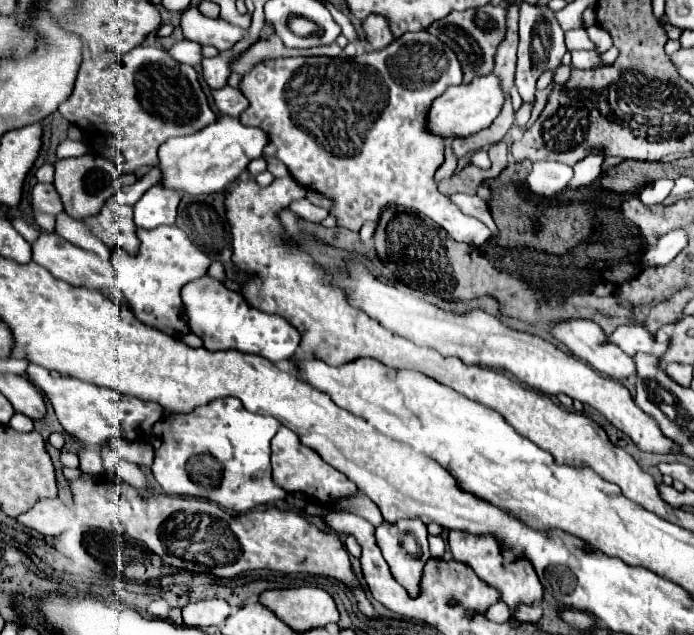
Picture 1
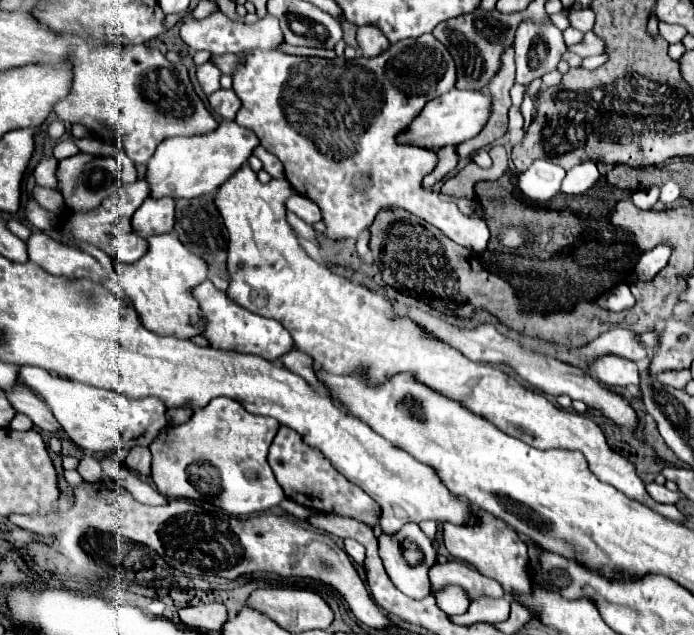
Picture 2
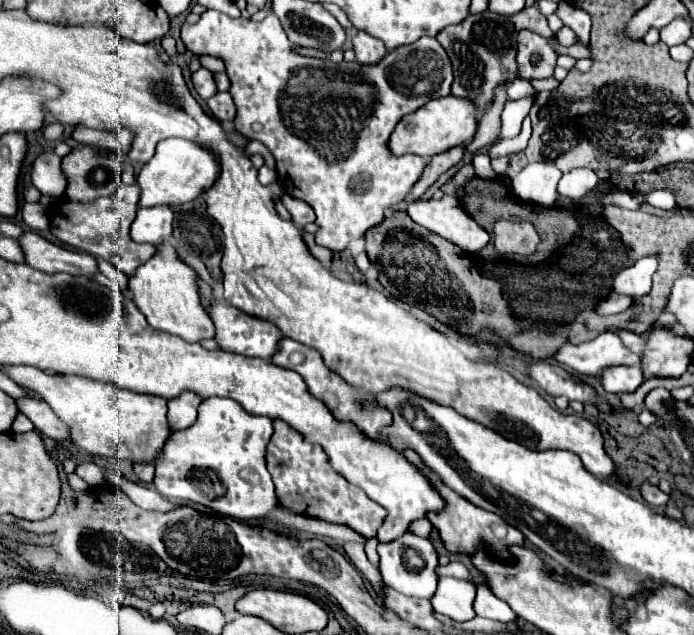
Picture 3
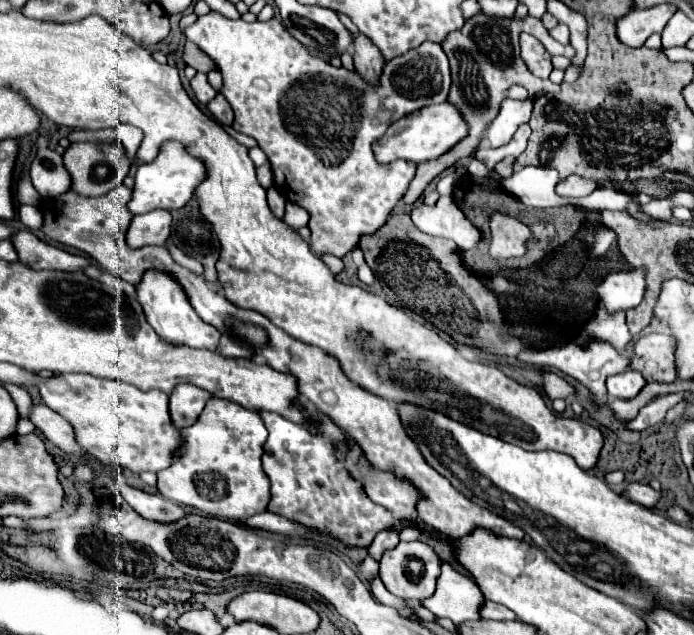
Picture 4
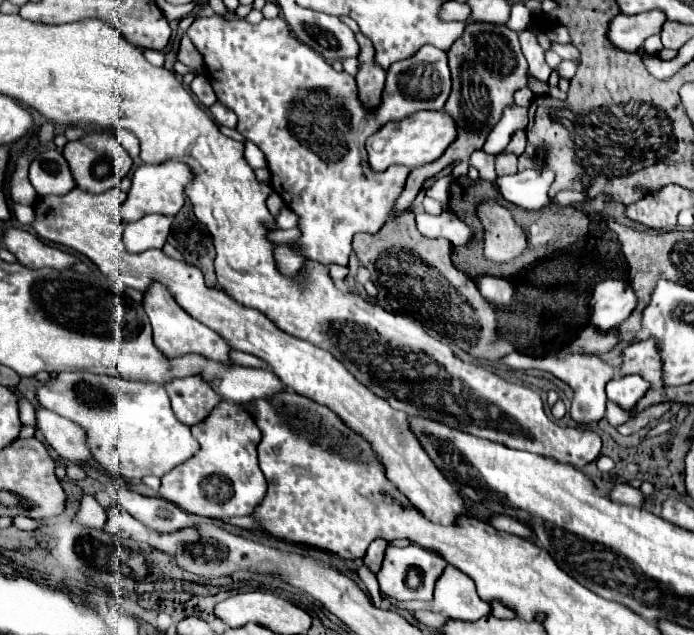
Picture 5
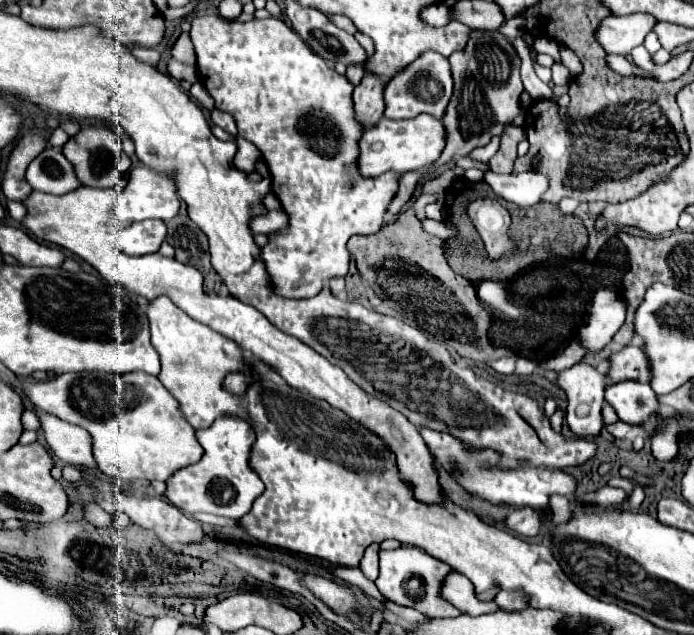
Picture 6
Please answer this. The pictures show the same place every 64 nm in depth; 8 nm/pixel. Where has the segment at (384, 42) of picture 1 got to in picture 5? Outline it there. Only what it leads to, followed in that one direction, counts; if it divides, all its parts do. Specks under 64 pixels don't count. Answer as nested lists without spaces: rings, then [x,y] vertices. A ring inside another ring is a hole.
[[[356,34],[356,40],[360,44],[360,54],[358,54],[358,74],[356,74],[356,82],[360,88],[360,100],[368,106],[376,106],[380,102],[380,92],[384,88],[384,70],[380,70],[380,66],[376,64],[374,58],[374,48],[372,42],[364,36],[364,34]]]

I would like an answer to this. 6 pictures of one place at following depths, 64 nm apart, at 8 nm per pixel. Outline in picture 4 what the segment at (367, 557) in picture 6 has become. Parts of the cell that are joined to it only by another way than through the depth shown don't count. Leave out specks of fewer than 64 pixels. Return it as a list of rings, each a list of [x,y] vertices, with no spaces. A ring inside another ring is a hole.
[[[394,526],[394,528],[386,528],[384,532],[378,532],[376,534],[376,538],[374,538],[374,542],[370,544],[370,554],[376,558],[376,560],[380,560],[380,556],[382,556],[382,552],[384,550],[388,550],[388,548],[394,548],[398,542],[400,542],[400,530],[398,530],[398,526]]]

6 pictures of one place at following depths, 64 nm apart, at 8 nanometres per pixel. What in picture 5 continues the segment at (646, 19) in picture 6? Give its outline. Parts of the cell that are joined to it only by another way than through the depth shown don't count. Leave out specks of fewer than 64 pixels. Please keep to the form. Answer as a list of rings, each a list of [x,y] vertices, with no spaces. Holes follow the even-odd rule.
[[[652,10],[652,12],[640,12],[640,14],[618,14],[610,22],[608,38],[612,40],[614,46],[626,52],[638,50],[644,40],[652,34],[660,34],[662,24],[666,22],[664,12]]]

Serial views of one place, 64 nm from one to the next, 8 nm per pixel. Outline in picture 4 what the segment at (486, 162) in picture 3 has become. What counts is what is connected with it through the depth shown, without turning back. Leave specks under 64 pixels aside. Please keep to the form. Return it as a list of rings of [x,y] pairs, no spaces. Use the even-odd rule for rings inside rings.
[[[472,158],[472,161],[468,166],[468,174],[472,178],[488,178],[489,170],[483,162],[476,158]]]

